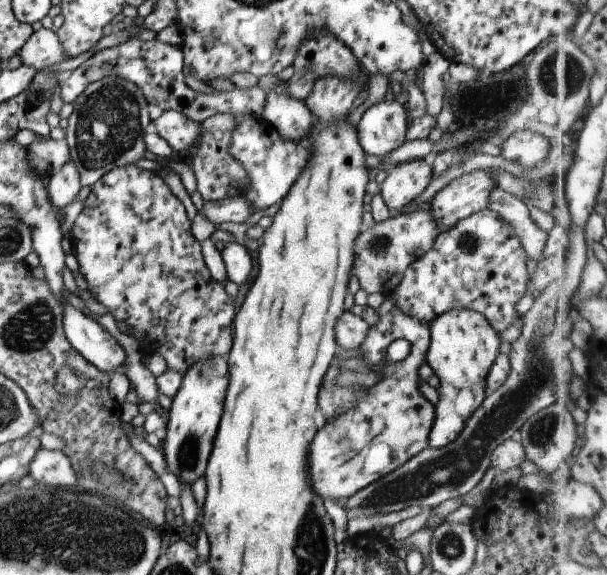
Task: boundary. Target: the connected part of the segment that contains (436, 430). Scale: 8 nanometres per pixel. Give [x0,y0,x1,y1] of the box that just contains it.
[425,309,498,449]

